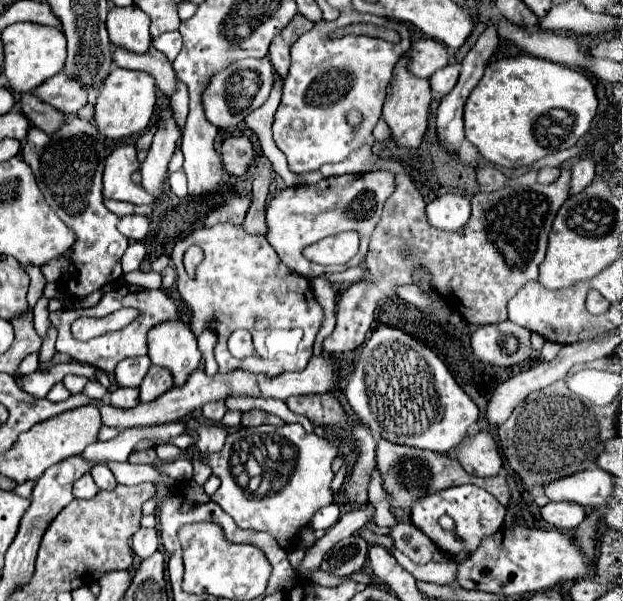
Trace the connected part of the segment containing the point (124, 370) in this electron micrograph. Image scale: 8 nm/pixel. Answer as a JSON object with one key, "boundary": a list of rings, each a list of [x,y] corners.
{"boundary":[[[148,356],[126,358],[114,370],[118,386],[122,386],[122,388],[138,388],[140,382],[142,382],[142,378],[146,376],[148,368],[150,368],[150,358]]]}

